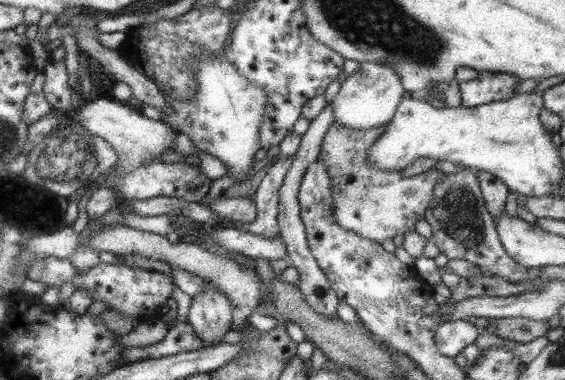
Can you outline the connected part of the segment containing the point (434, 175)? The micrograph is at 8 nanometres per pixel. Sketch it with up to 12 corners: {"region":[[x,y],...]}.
{"region":[[333,123],[321,143],[333,221],[377,245],[425,219],[445,173],[373,169],[387,131]]}

